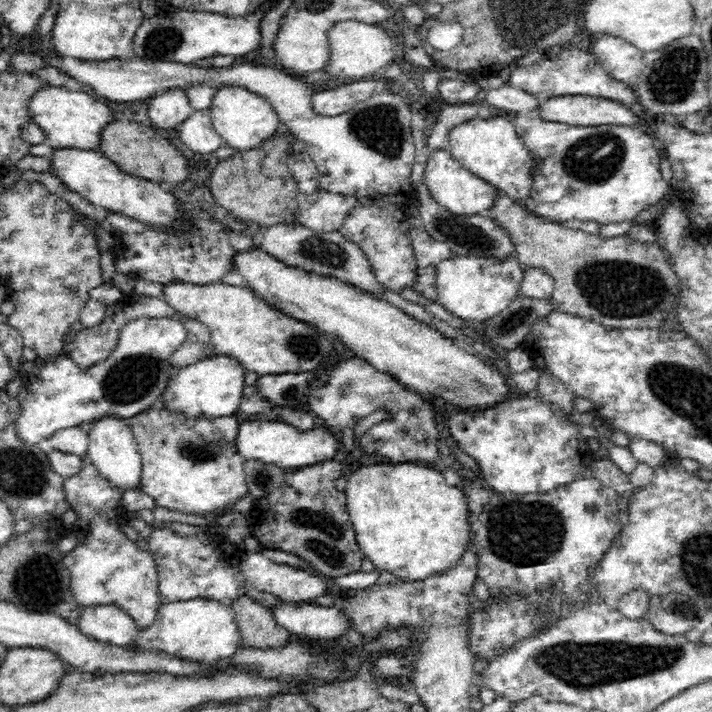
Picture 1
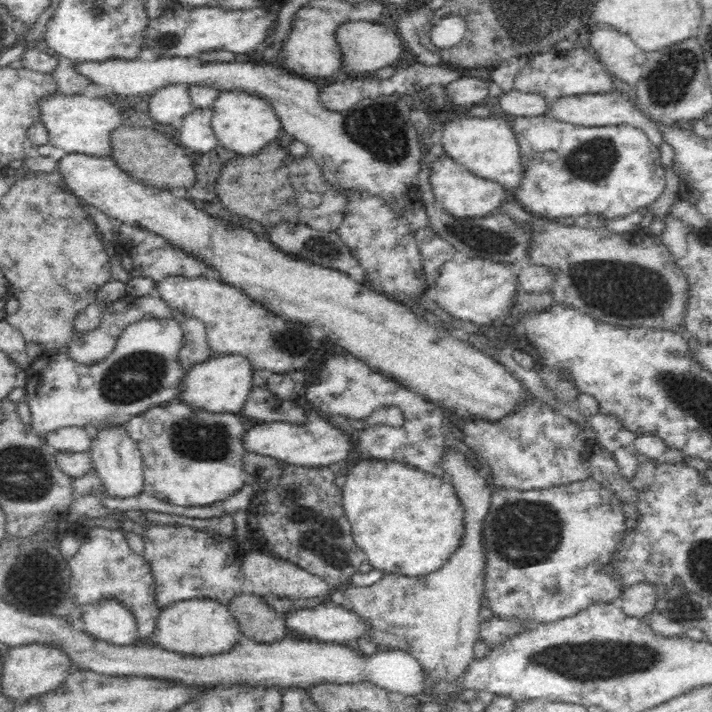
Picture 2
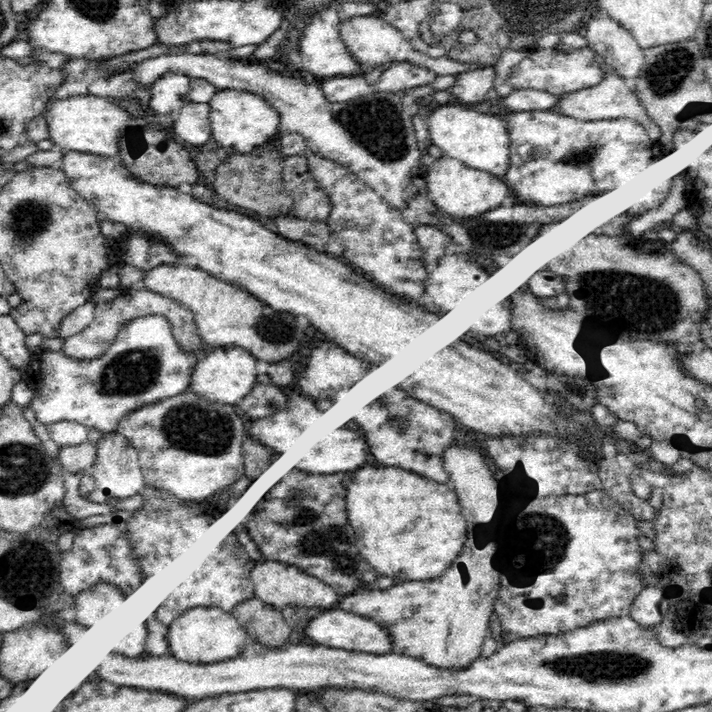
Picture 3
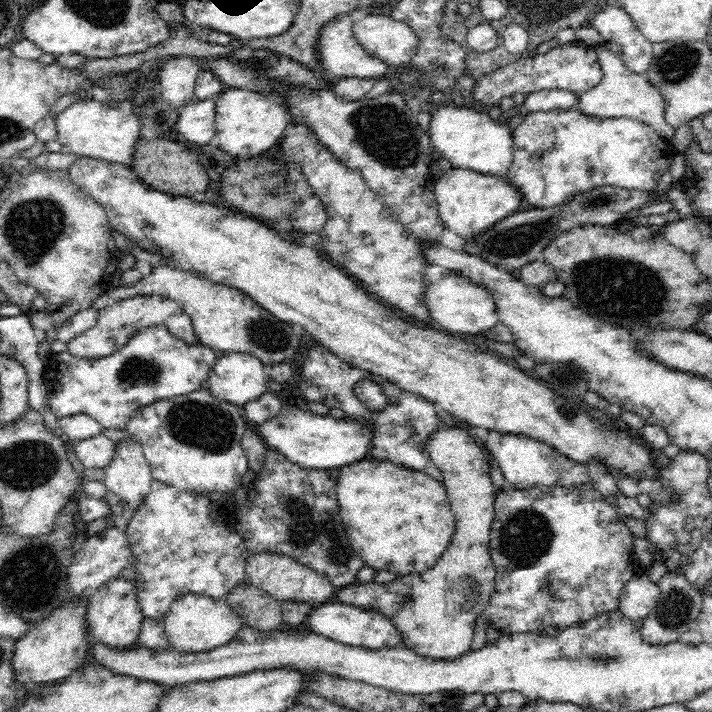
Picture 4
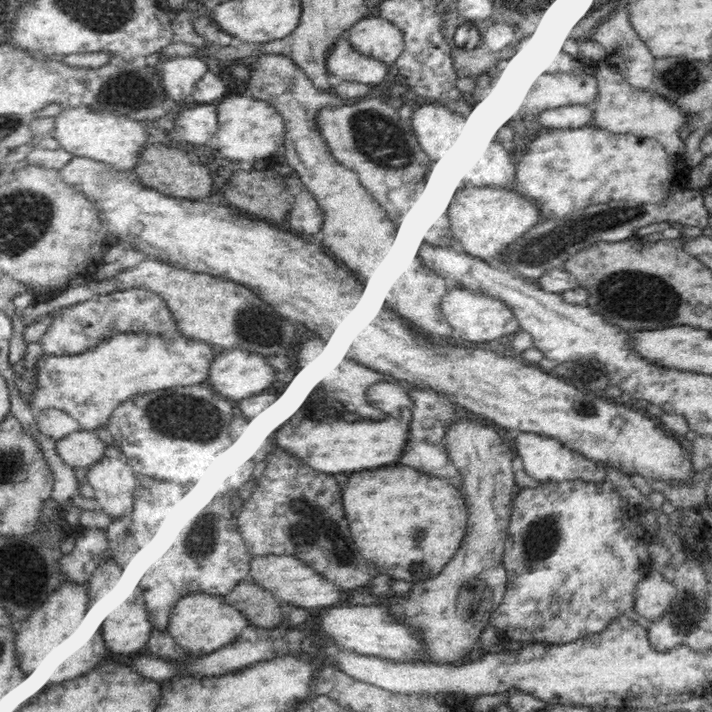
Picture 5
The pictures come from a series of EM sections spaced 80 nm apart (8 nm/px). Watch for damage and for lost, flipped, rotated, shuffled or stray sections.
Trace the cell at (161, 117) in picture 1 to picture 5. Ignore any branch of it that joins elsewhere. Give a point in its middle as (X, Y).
(180, 74)

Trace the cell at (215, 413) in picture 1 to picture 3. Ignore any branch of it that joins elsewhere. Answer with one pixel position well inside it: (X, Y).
(227, 376)

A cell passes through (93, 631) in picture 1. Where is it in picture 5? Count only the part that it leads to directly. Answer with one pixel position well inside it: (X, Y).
(127, 629)

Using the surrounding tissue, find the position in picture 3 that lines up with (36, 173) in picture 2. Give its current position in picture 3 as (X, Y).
(32, 168)

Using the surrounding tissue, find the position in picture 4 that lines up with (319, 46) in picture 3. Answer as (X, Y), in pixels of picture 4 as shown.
(327, 45)

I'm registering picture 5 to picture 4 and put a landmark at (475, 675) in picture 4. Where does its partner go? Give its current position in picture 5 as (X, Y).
(478, 683)

